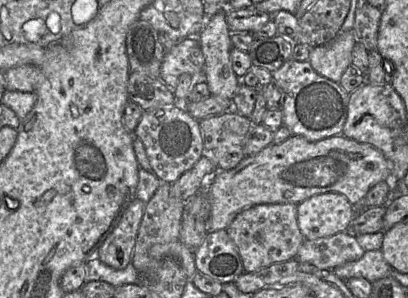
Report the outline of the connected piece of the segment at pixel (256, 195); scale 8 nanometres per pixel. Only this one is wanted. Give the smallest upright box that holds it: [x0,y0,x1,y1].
[205,134,391,232]

